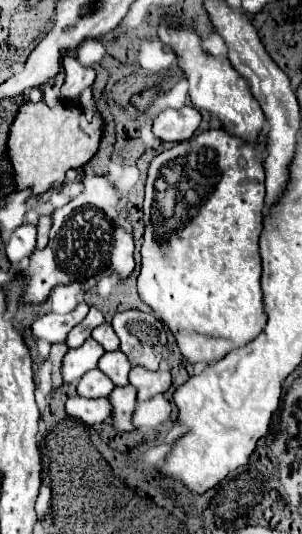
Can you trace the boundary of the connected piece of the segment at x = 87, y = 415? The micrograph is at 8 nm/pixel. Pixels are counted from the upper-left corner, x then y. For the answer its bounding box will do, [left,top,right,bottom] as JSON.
[66,397,110,425]

